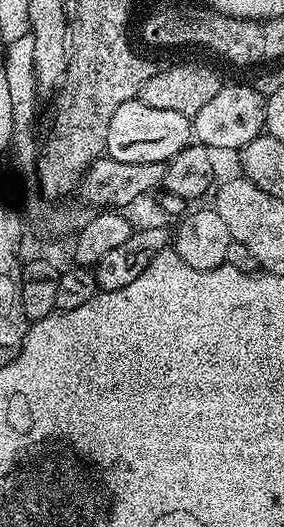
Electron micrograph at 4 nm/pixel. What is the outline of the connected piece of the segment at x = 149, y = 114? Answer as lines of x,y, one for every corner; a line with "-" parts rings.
138,98
117,106
109,118
106,155
117,162
161,162
172,160
182,148
193,140
193,120
177,110
156,110
145,106

